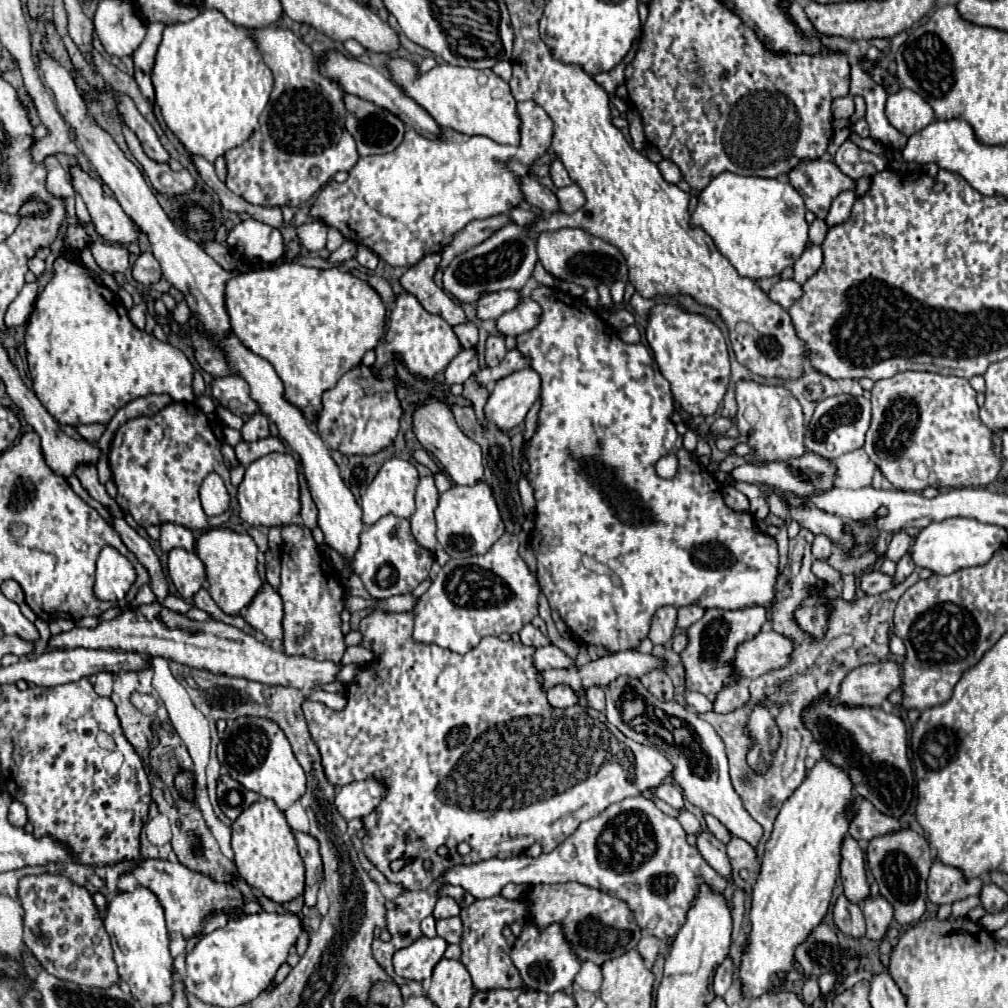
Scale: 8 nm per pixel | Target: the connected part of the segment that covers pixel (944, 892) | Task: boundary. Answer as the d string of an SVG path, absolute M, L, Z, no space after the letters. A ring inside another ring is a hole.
M934 860L928 876L928 898L932 904L954 904L968 896L980 896L982 880L966 880L958 868Z

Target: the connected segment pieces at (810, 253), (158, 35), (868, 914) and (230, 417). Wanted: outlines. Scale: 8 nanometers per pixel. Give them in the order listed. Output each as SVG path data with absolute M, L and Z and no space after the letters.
M812 246L812 248L804 250L804 254L794 264L794 280L804 284L810 276L814 276L820 270L822 260L824 260L824 256L822 256L820 246Z
M152 22L148 24L148 34L144 38L144 42L140 44L140 48L134 52L134 66L142 68L144 72L152 70L154 64L154 56L156 56L156 48L162 40L162 30L164 30L164 22Z
M880 896L876 900L866 900L862 904L862 912L866 918L866 938L884 940L894 914L892 906Z
M218 406L218 416L222 418L222 422L224 422L226 426L230 426L230 428L234 428L234 430L240 430L242 424L244 424L244 420L242 420L240 416L232 414L230 410L226 410L226 408L222 408L222 406Z

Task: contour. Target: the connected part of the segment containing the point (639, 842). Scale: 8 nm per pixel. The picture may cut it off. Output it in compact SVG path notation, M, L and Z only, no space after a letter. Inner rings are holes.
M642 794L624 798L608 806L602 814L582 822L574 834L548 854L540 854L538 858L492 858L470 866L454 866L442 874L436 884L458 884L474 898L492 898L510 882L532 886L572 880L624 900L634 912L640 928L646 928L648 922L658 916L660 922L652 934L662 940L680 930L700 884L710 886L714 892L724 892L728 886L728 880L720 878L720 874L704 862L698 848L686 842L686 832L680 822L666 816Z

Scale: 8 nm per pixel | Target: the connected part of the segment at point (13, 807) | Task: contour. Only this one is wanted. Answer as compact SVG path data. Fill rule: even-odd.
M12 802L10 804L10 812L8 812L8 822L16 828L24 828L26 822L28 822L28 816L26 816L26 808L20 804L20 802Z

